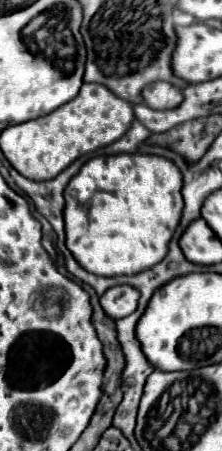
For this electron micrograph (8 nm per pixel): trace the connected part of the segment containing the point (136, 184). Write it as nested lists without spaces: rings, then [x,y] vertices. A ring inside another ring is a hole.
[[[120,153],[110,157],[94,157],[90,159],[78,175],[70,179],[66,185],[66,247],[78,259],[78,263],[94,273],[104,277],[114,275],[134,275],[154,267],[168,253],[168,243],[178,227],[182,217],[184,201],[182,201],[182,173],[180,169],[166,157],[158,155],[140,155],[140,153]],[[88,197],[100,197],[96,203],[90,203]]]

